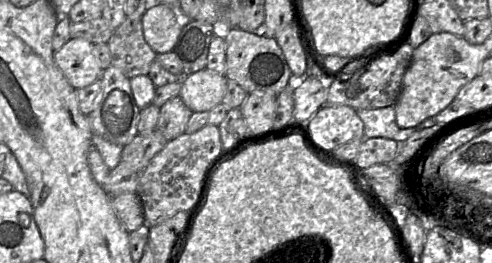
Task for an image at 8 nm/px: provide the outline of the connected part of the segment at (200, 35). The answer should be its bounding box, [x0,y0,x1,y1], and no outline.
[174,19,214,76]

